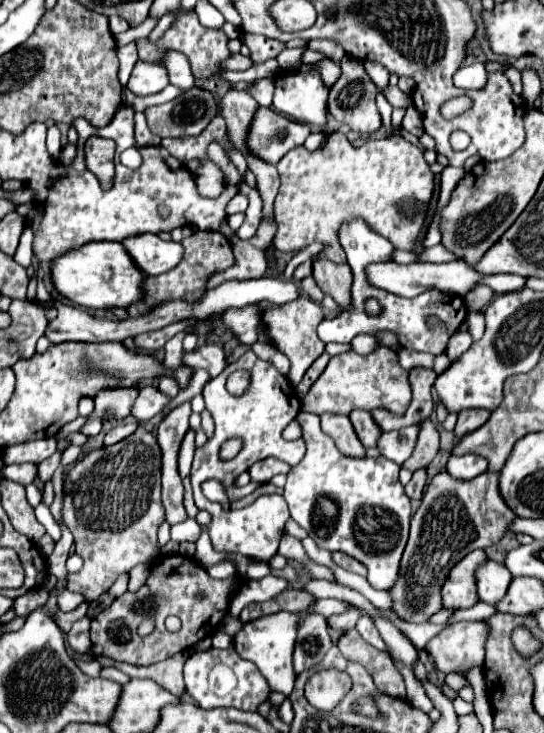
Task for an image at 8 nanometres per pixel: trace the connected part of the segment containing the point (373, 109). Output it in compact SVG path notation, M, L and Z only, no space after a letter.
M345 55L341 59L341 77L339 81L331 87L331 95L329 95L329 113L349 125L351 131L357 131L357 133L375 133L381 129L381 115L377 111L377 105L375 105L375 95L377 95L377 87L375 83L371 81L371 77L367 75L363 63L351 55Z

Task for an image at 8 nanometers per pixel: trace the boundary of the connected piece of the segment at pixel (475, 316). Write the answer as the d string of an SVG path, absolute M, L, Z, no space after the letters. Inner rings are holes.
M469 311L467 325L469 325L469 331L473 335L473 341L479 341L483 337L483 331L485 331L485 319L483 319L481 311Z

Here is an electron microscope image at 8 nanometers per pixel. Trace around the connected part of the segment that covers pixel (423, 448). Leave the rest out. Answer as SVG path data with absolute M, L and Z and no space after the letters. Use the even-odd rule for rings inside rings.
M425 419L425 421L419 423L417 445L415 445L411 457L403 463L403 467L407 467L409 471L425 469L433 461L437 451L439 451L439 431L437 431L437 425L431 419Z

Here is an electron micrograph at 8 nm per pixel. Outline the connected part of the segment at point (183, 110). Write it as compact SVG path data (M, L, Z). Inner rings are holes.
M189 89L179 99L147 107L145 117L149 129L159 137L195 135L217 115L217 101L205 89Z

